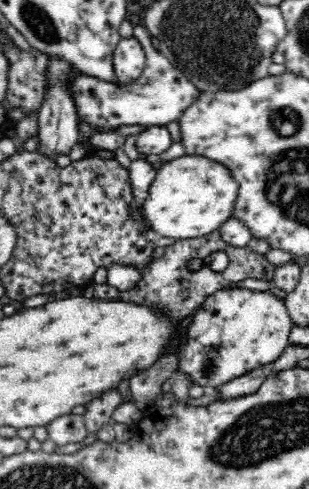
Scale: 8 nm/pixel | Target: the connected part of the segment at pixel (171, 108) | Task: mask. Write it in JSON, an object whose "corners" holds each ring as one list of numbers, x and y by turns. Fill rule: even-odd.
{"corners":[[137,24,133,28,132,37,140,41,146,53,145,69,135,81,131,81,129,85,118,85,83,73,73,75,71,79,71,92,75,96,80,124,87,122,95,133,111,132,120,126,167,126,171,122,178,122,183,111,189,109,199,93,202,93,197,85,173,68,159,50,153,48,151,32,145,25]]}

